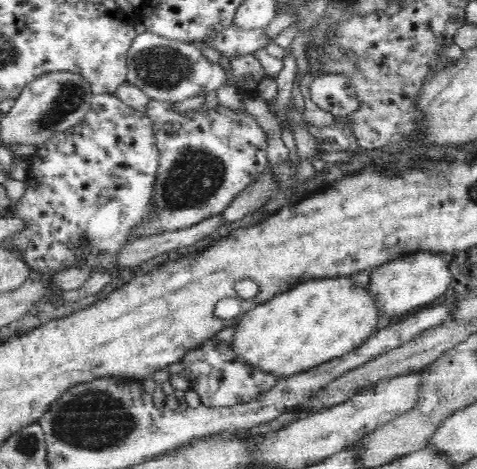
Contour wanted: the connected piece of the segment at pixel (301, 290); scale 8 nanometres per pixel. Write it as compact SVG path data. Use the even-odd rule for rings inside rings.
M355 276L310 280L249 310L236 325L234 340L229 346L231 354L243 364L271 376L291 377L358 348L372 335L372 330L381 325L371 296L363 285L358 285L354 280Z

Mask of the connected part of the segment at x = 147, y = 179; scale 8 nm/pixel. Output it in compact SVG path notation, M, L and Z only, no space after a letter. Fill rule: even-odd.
M93 94L90 110L82 122L55 133L54 138L37 147L36 152L28 157L28 162L24 177L31 185L24 196L1 215L24 219L28 223L27 232L2 242L3 246L16 251L33 274L49 275L70 267L90 267L94 272L108 272L108 263L115 266L113 260L117 250L135 239L130 237L133 226L151 211L151 186L159 165L152 119L145 111L126 105L115 94ZM80 238L89 239L86 250L77 250Z

